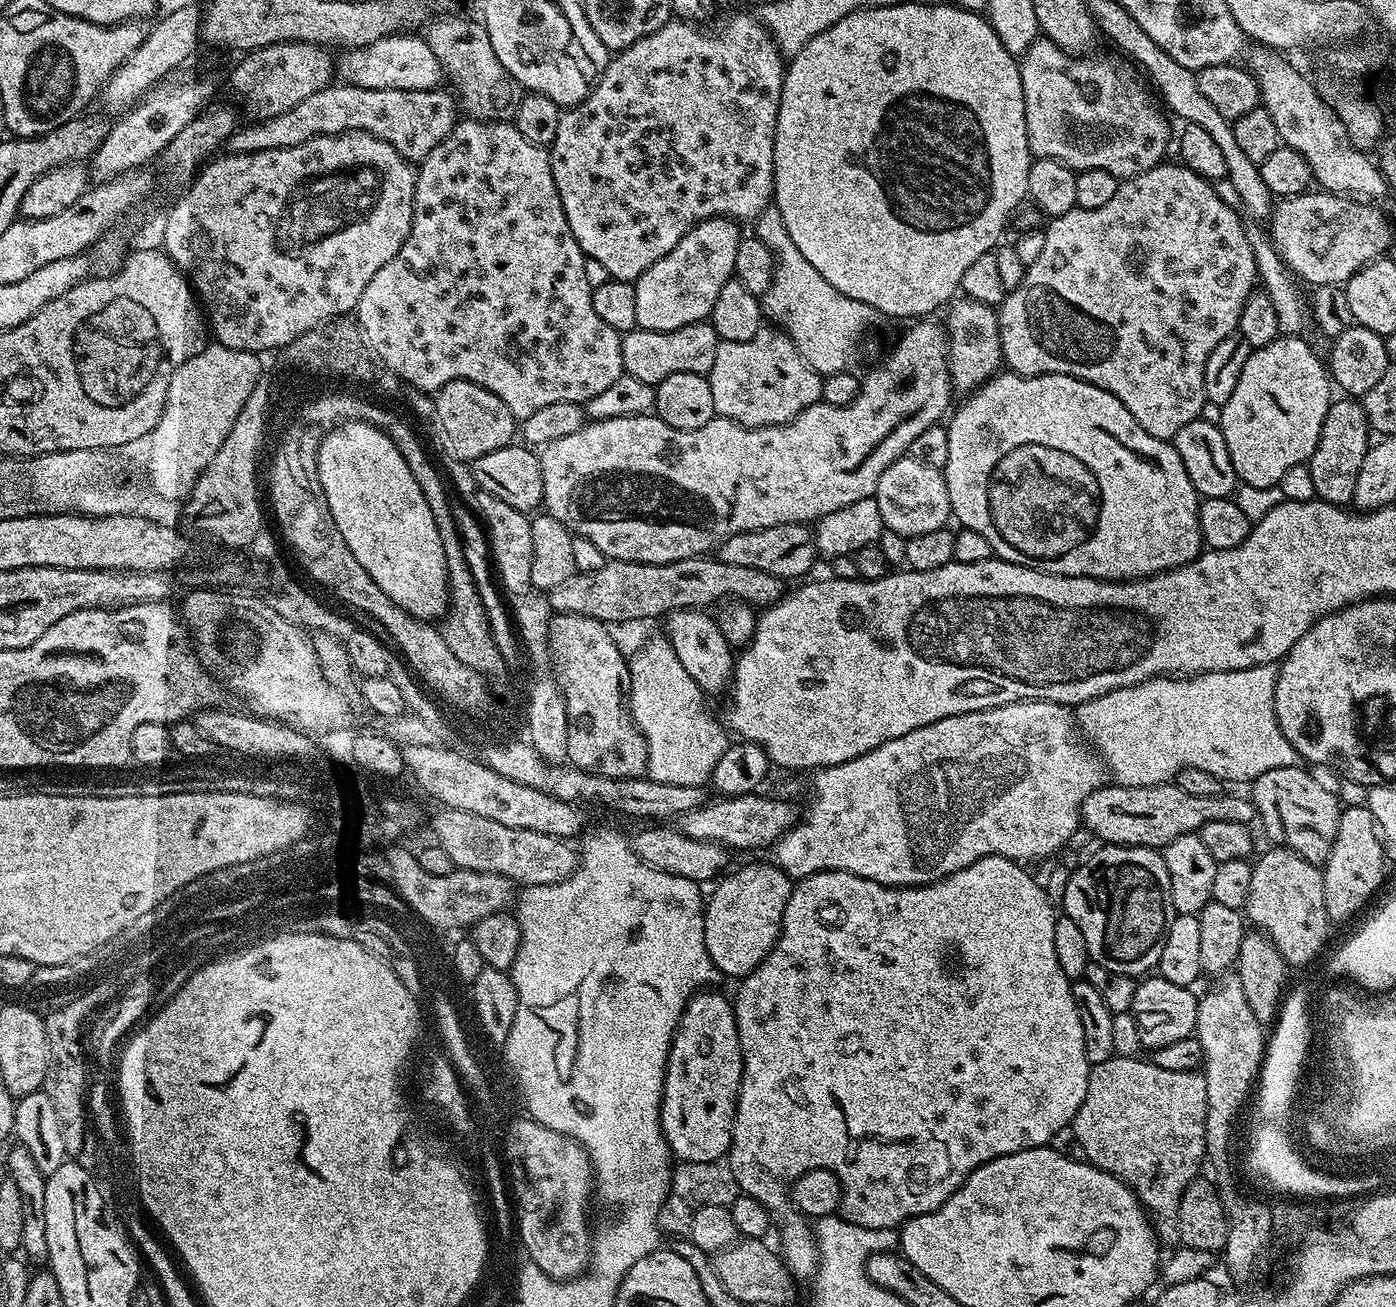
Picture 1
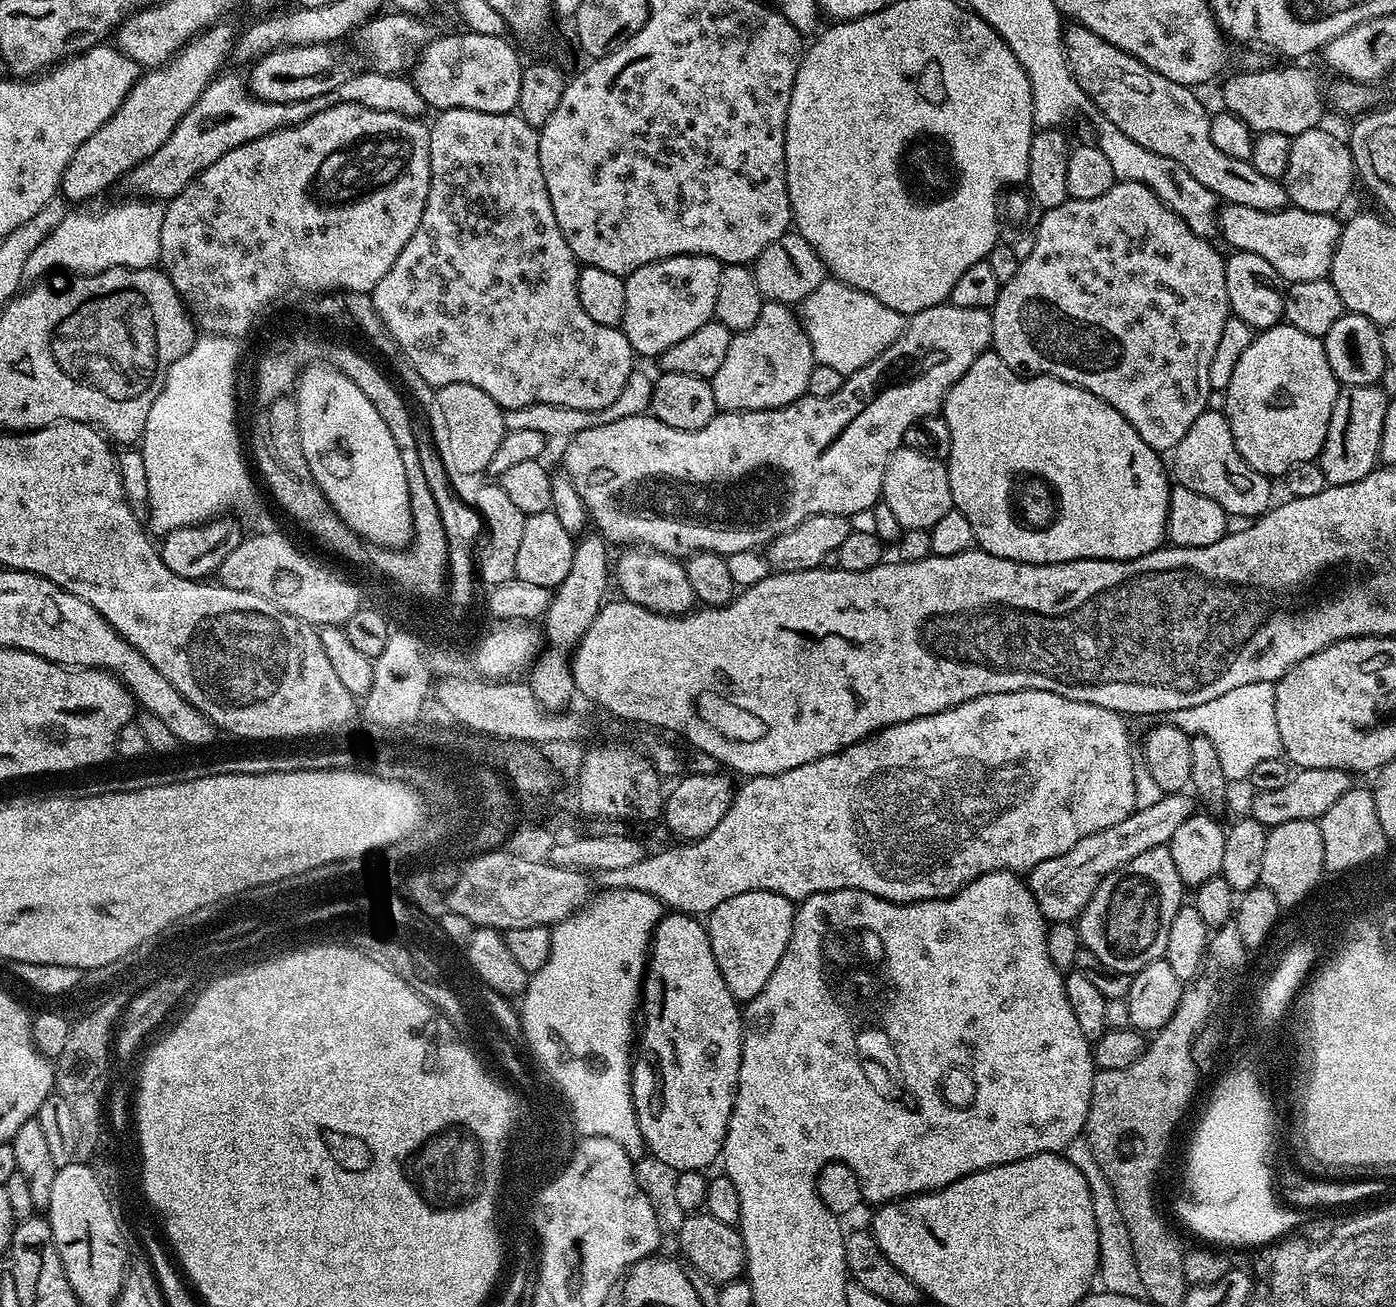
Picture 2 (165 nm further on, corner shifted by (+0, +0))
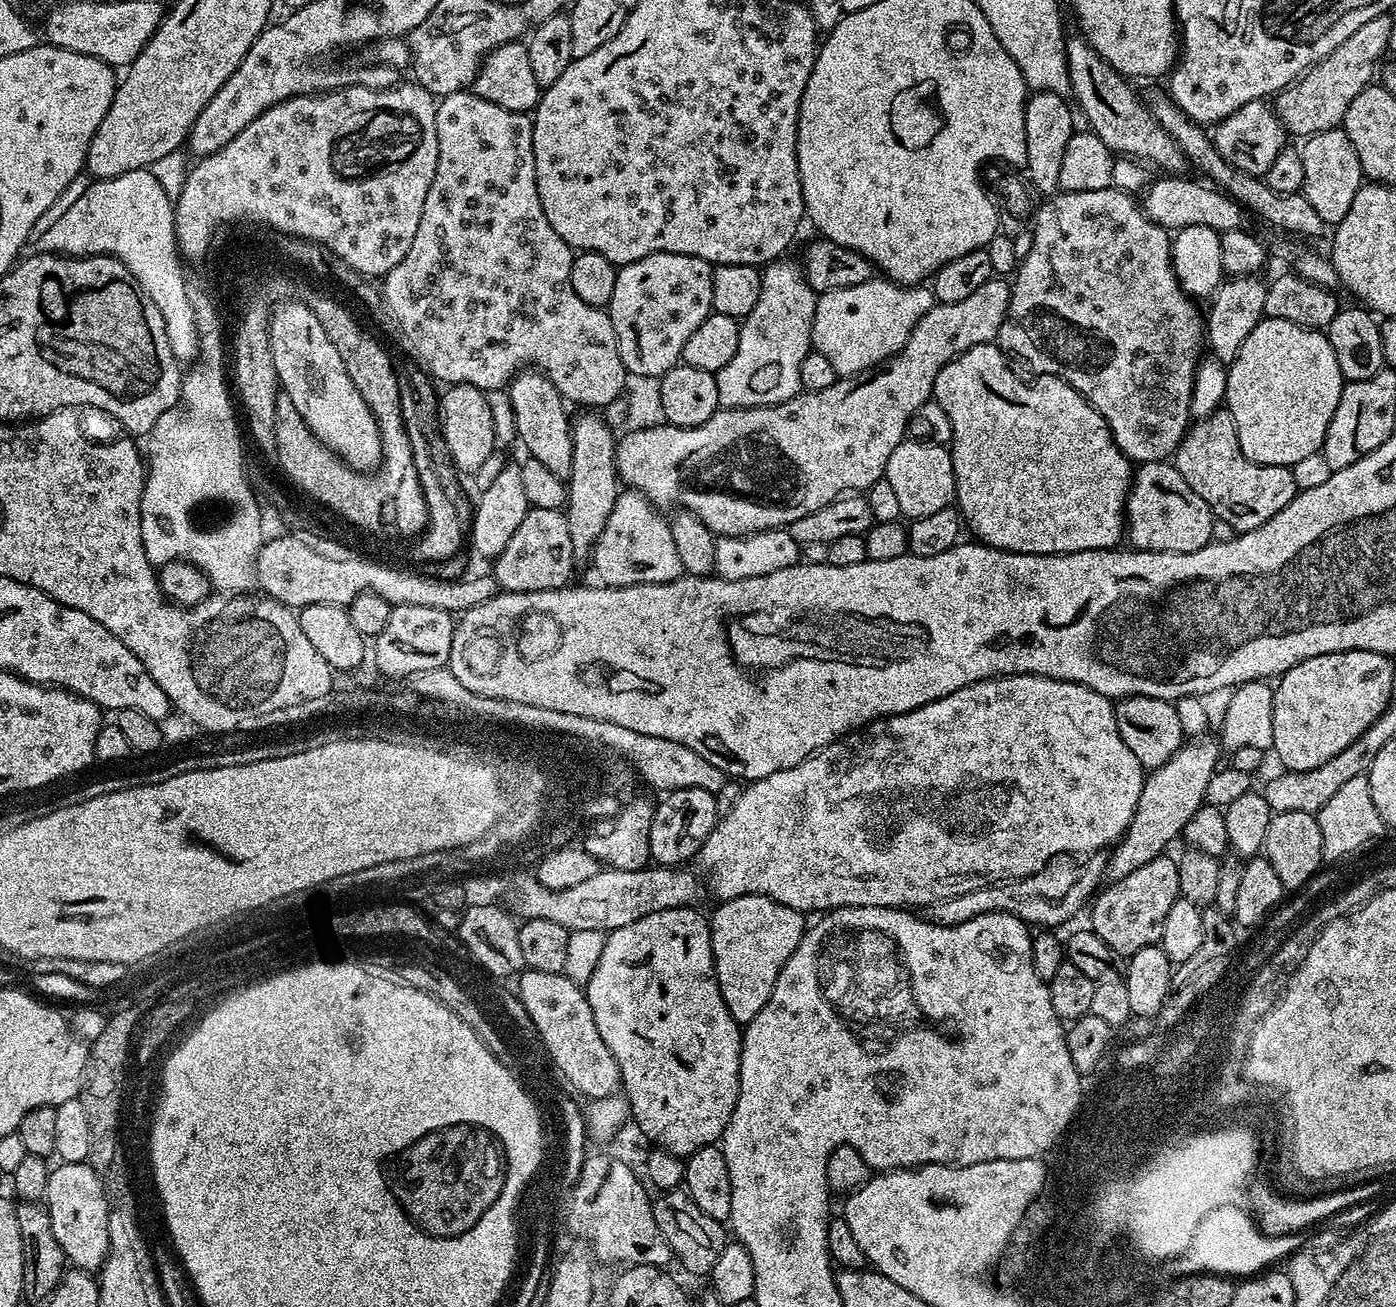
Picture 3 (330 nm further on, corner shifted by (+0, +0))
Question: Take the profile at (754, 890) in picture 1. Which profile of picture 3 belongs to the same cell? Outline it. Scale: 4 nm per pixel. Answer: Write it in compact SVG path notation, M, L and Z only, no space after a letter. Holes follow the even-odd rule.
M739 896L733 900L725 900L715 905L716 913L711 913L710 927L712 929L712 957L716 967L718 986L722 990L722 998L726 1002L726 1010L743 1026L766 1006L770 994L774 990L774 982L778 982L778 974L782 966L798 950L798 942L806 931L805 913L794 910L790 906L782 906L765 896Z

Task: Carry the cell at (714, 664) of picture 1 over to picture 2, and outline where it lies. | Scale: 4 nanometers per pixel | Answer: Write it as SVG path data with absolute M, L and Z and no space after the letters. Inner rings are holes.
M624 550L620 557L614 560L614 584L620 587L619 595L623 599L634 602L651 612L657 612L663 616L683 616L693 611L697 603L694 594L694 586L690 586L688 569L677 557L665 556L663 552L651 550Z

